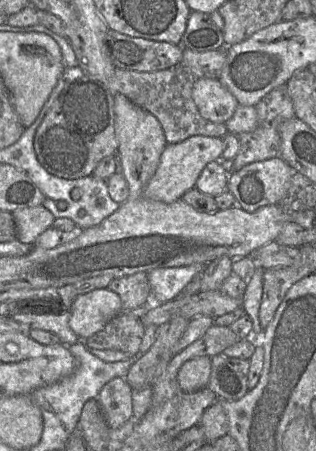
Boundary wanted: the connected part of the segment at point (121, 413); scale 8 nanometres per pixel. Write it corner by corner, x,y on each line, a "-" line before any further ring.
116,377
101,389
97,401
110,429
117,429
133,416
133,390
125,378

